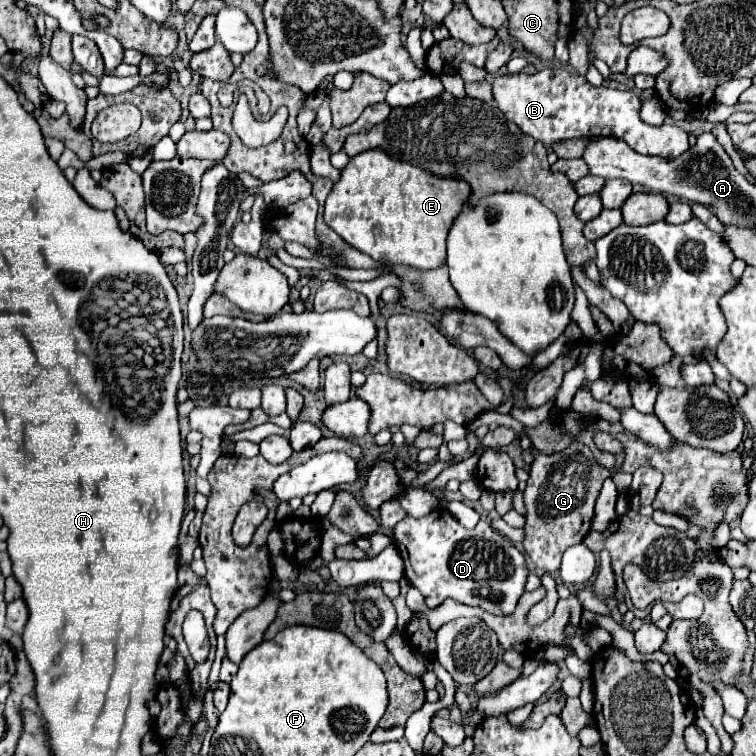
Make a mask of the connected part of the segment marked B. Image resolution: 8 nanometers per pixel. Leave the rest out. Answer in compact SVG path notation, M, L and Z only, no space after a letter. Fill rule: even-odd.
M543 68L535 74L505 74L493 80L493 100L507 120L515 122L525 134L543 142L547 148L553 142L567 138L613 136L625 140L635 152L645 156L663 156L675 160L689 148L687 132L675 124L649 126L641 122L641 100L635 92L591 86L583 76L569 74L561 68Z

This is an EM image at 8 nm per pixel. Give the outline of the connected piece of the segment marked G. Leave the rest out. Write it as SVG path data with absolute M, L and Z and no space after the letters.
M573 444L561 454L545 456L533 448L535 462L529 470L529 482L525 488L525 506L527 506L527 524L525 524L525 552L533 564L549 574L557 574L559 560L569 546L583 542L591 530L593 508L601 484L611 472L603 470L591 450L583 444Z

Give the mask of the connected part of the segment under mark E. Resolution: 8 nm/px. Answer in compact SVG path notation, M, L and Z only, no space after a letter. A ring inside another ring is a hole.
M375 148L349 158L349 164L341 170L341 178L333 184L325 202L325 224L333 228L347 244L369 254L383 264L407 264L419 270L431 270L445 262L445 238L447 232L463 210L469 198L469 184L465 180L441 178L425 172L413 164L389 158L387 152Z

